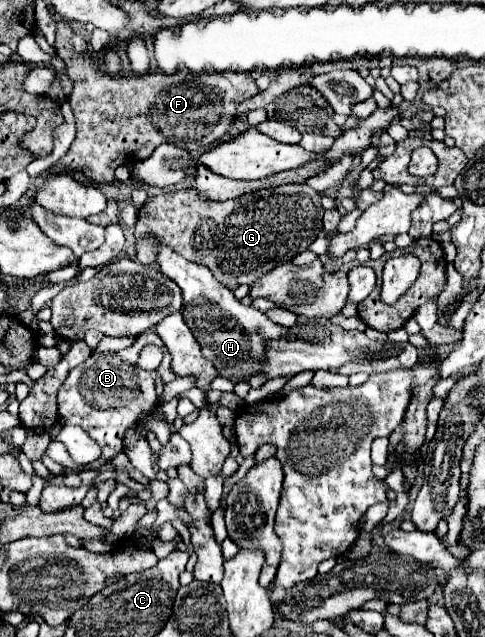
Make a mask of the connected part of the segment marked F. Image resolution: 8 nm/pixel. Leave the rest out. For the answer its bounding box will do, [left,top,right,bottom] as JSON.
[54,22,260,184]

